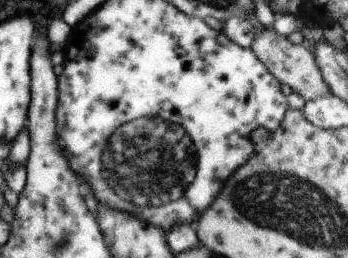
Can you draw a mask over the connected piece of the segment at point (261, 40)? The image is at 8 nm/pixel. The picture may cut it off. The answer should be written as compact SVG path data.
M265 27L264 30L255 30L253 41L249 49L255 54L259 62L273 74L277 81L286 84L293 93L298 93L307 101L319 99L321 96L329 95L329 89L322 80L321 70L317 66L317 60L305 44L291 44L285 37L280 36L272 28Z

